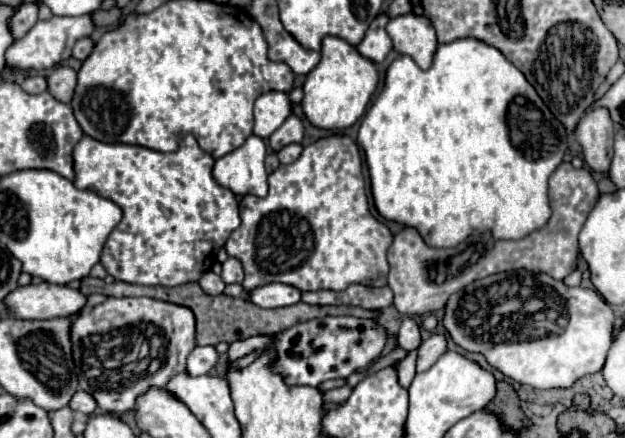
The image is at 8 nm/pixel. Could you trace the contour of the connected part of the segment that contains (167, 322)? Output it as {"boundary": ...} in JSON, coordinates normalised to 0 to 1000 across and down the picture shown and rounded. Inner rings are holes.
{"boundary":[[[170,680],[163,694],[138,708],[118,731],[115,781],[118,781],[118,831],[128,886],[147,900],[163,941],[195,945],[214,936],[214,909],[240,881],[266,881],[266,872],[291,849],[291,826],[314,781],[314,731],[304,703],[246,680]]]}

